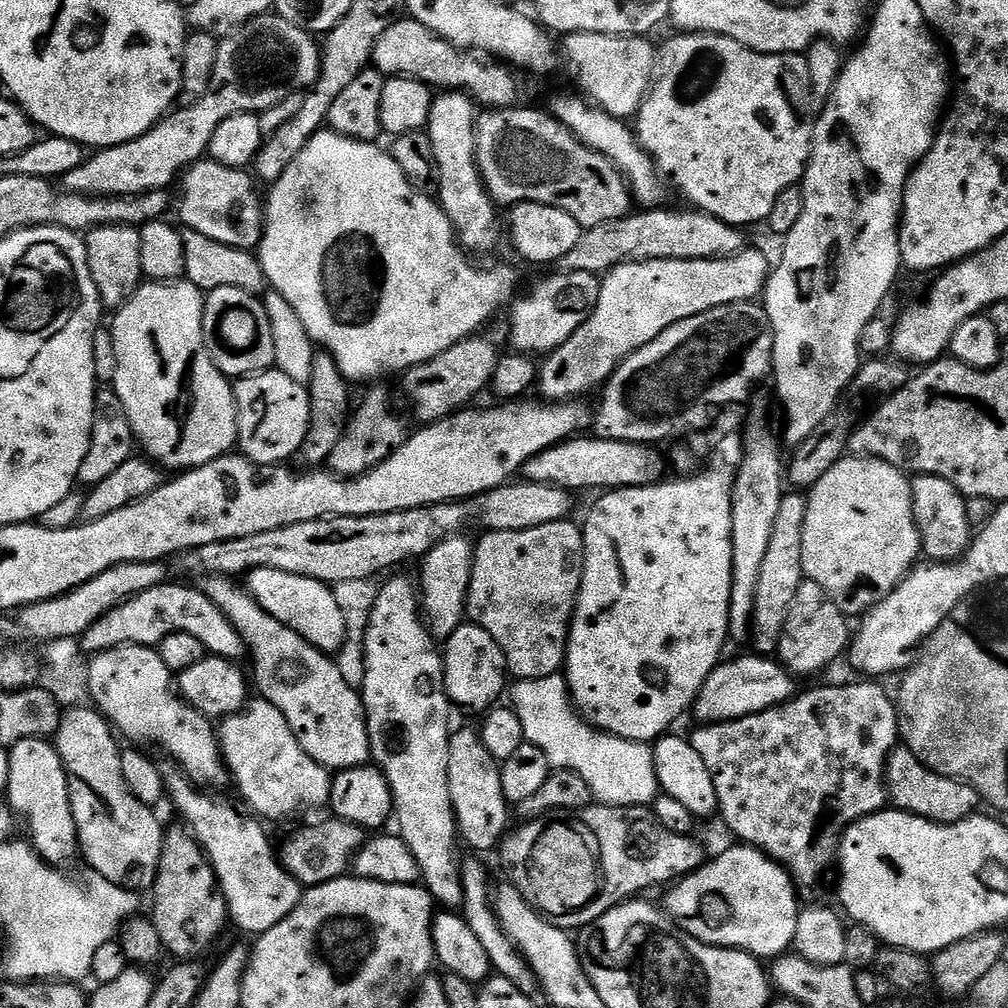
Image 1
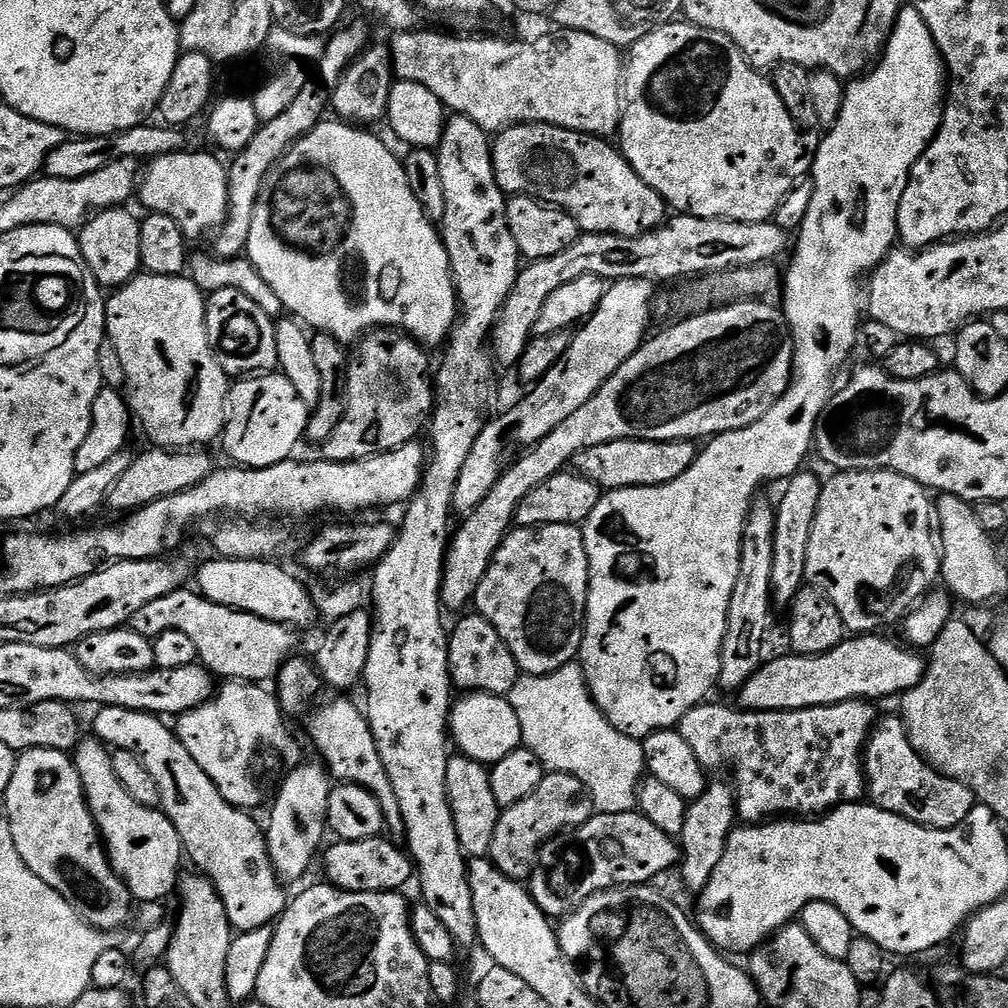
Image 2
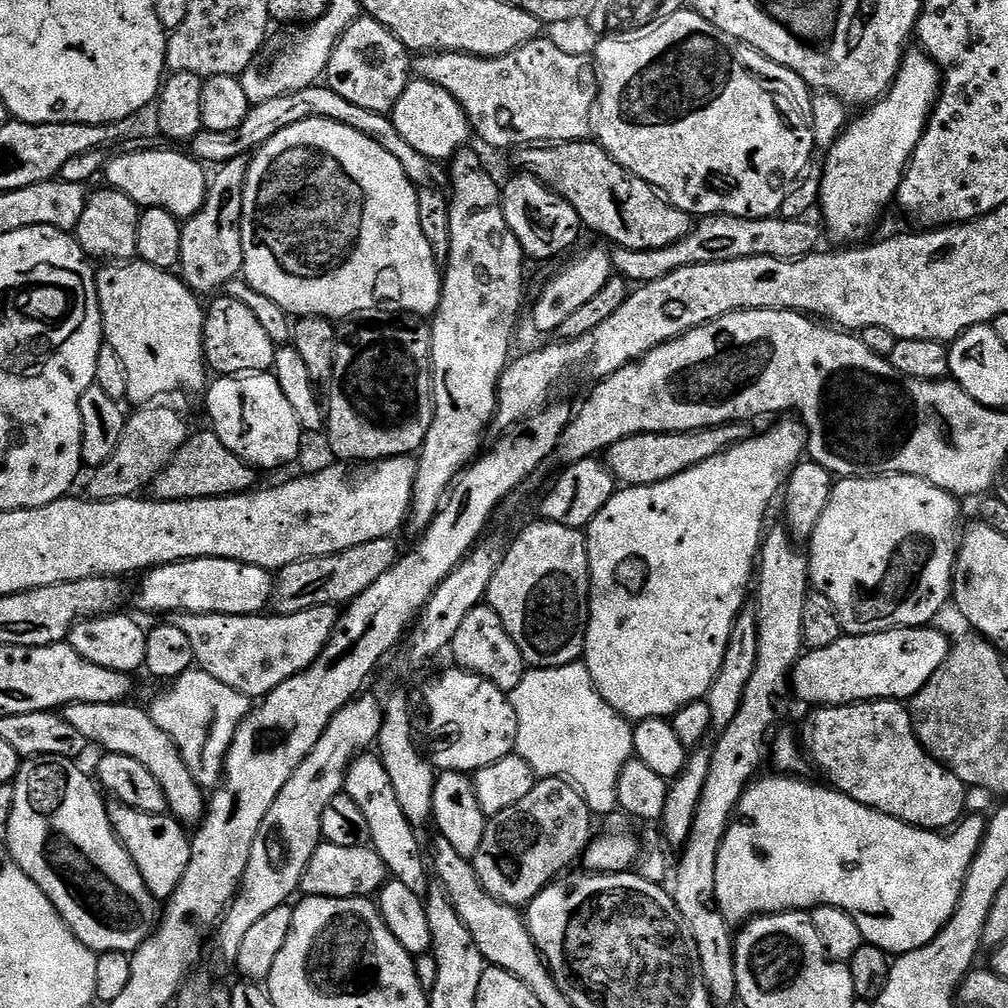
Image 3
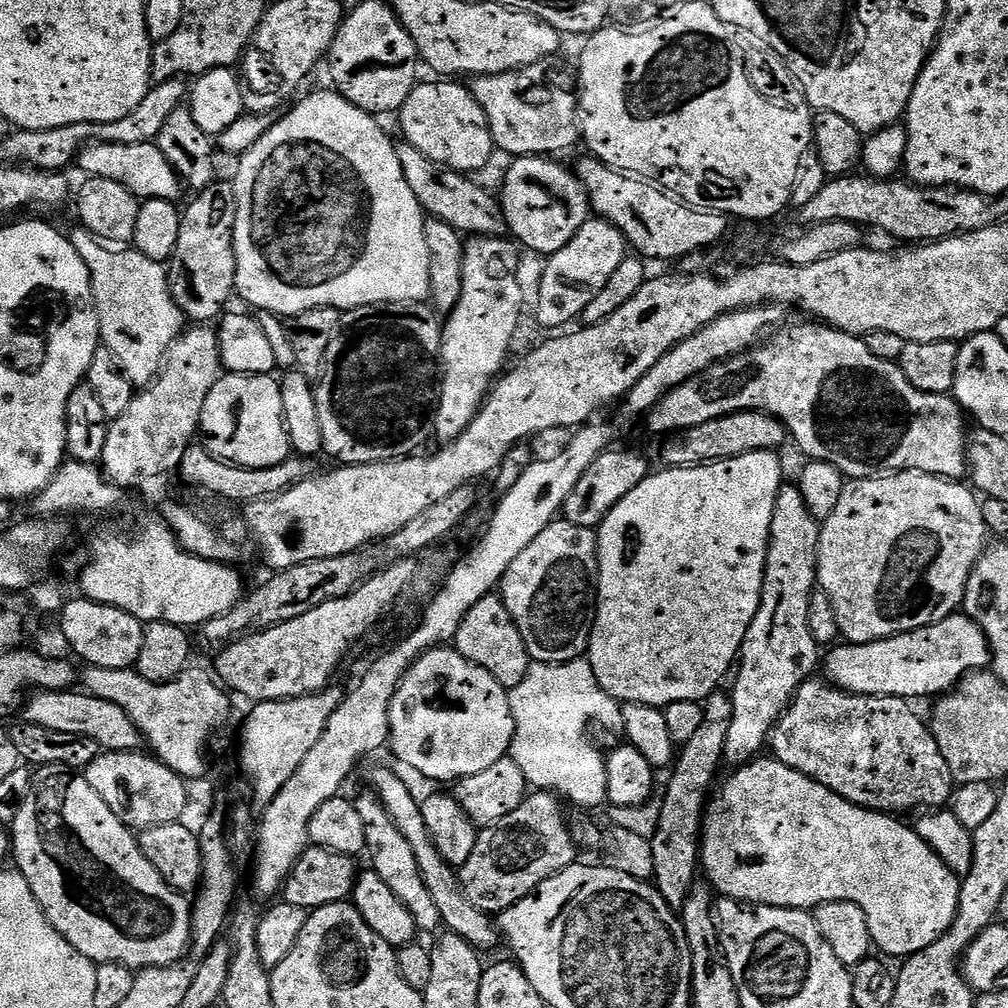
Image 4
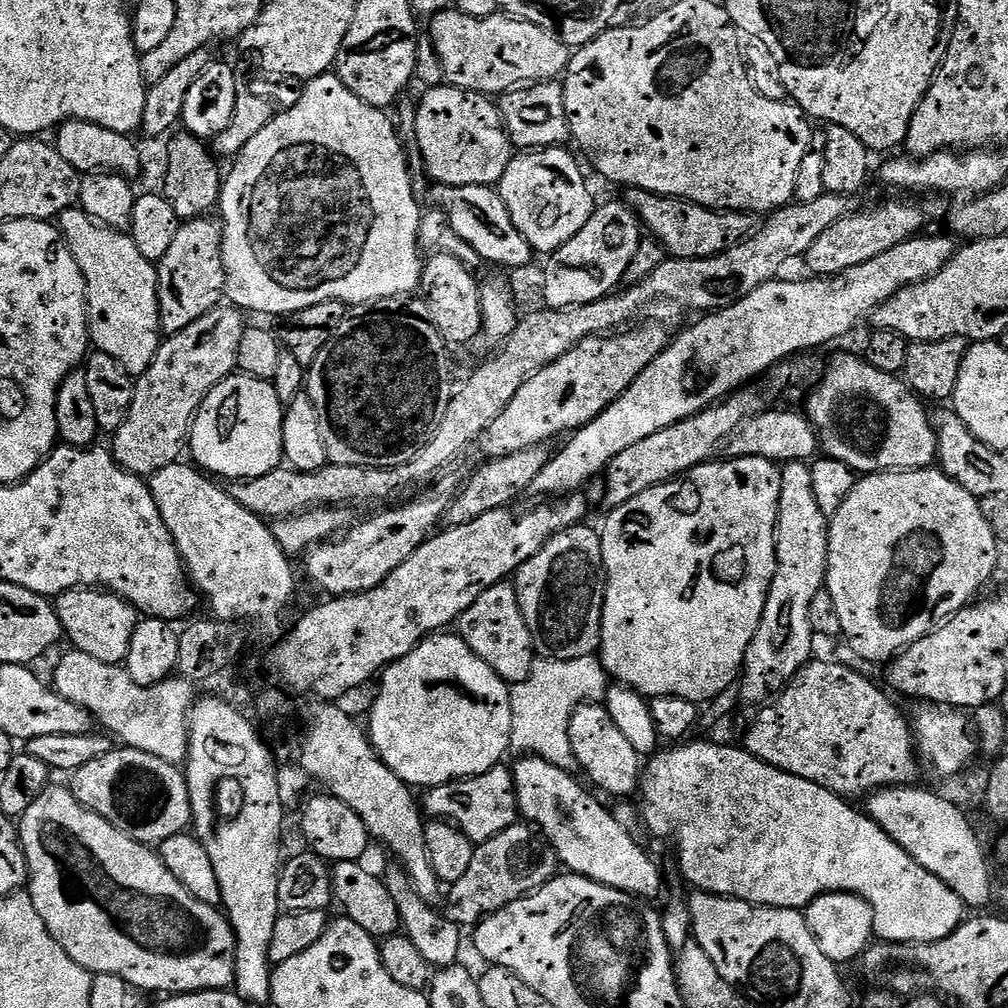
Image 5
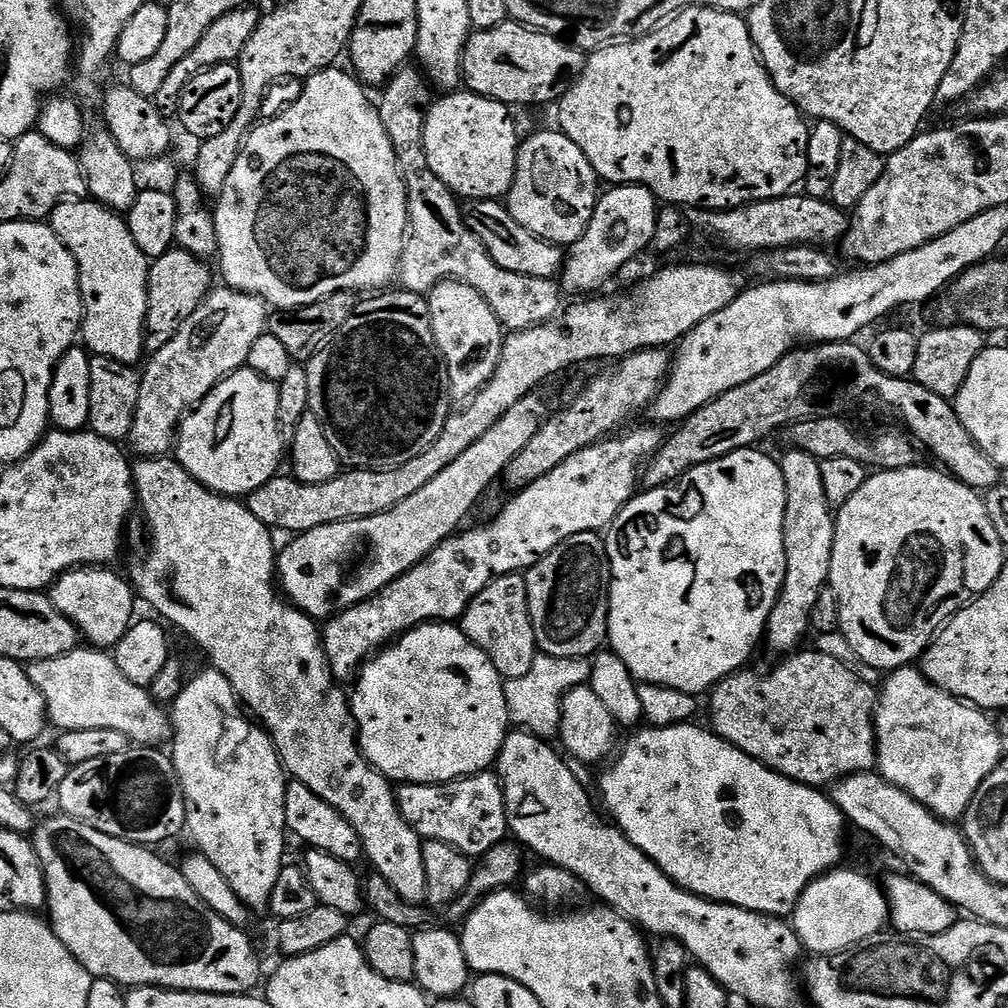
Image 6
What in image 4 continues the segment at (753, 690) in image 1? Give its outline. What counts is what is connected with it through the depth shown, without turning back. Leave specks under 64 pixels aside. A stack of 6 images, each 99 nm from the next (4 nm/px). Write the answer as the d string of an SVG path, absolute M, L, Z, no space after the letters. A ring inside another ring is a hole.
M953 614L937 624L885 640L865 644L840 642L829 652L832 653L822 660L822 672L824 668L829 684L859 696L902 696L909 702L915 701L915 696L936 698L951 692L965 676L987 669L992 659L984 631L963 614Z

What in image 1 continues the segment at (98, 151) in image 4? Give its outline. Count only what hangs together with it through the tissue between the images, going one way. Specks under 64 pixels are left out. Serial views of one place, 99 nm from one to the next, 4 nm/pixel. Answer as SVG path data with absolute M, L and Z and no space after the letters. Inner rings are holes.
M211 158L193 164L183 173L178 184L179 223L184 228L206 234L206 238L214 238L214 242L222 242L226 246L259 249L260 239L264 237L264 204L262 196L256 193L257 181L251 175L248 177L248 174L238 168L222 166Z

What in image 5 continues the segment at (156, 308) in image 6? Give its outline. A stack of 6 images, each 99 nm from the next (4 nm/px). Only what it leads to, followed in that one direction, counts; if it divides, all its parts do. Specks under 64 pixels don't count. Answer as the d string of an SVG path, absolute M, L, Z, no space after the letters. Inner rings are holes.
M201 218L181 223L174 234L170 250L166 250L156 269L161 333L171 334L186 330L186 326L190 326L190 322L198 322L202 314L212 308L221 307L226 296L223 241L224 226L219 219Z

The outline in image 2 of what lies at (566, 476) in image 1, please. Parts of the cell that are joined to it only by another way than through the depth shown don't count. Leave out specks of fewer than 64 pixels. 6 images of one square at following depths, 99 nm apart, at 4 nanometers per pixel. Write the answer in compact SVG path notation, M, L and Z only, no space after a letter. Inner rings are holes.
M615 440L582 450L574 458L574 468L601 490L649 488L686 474L697 455L697 445L690 440Z

